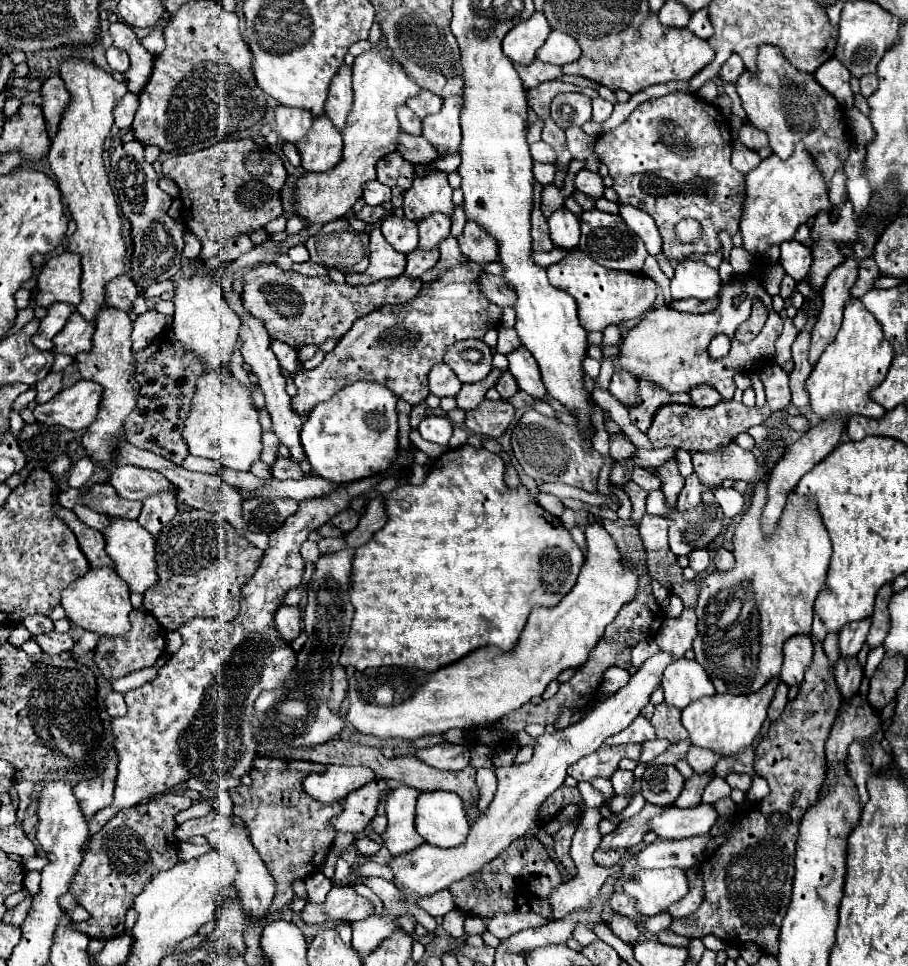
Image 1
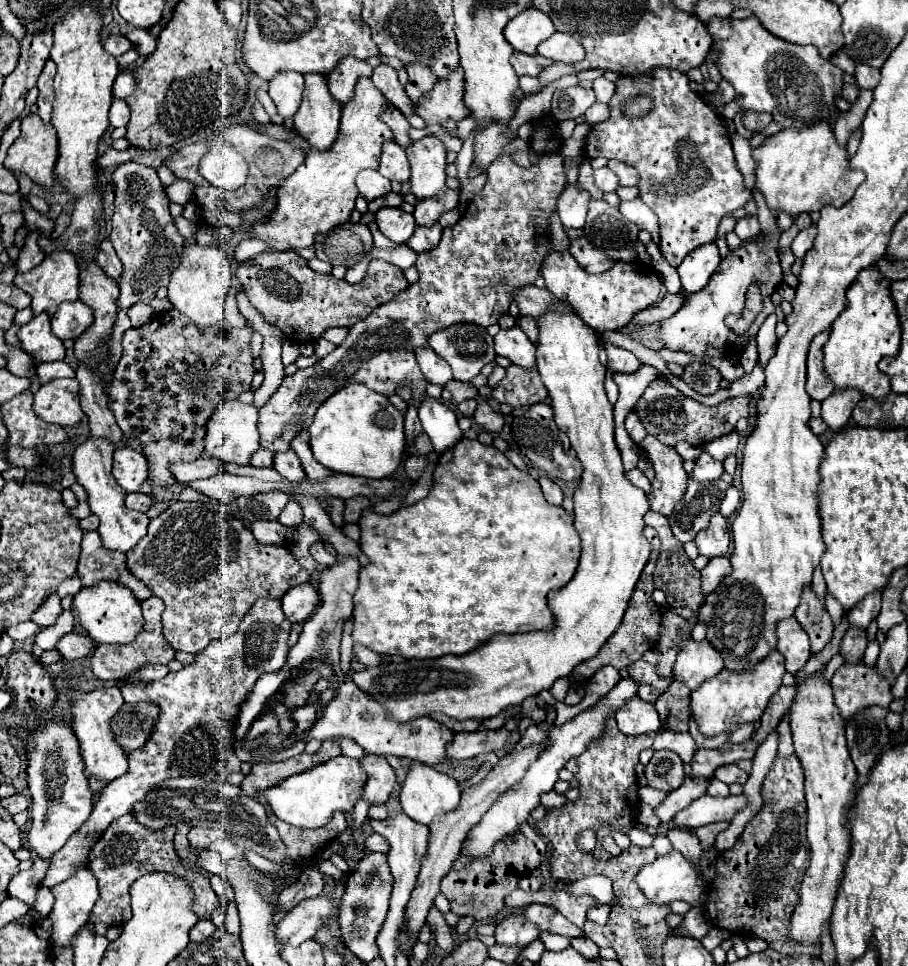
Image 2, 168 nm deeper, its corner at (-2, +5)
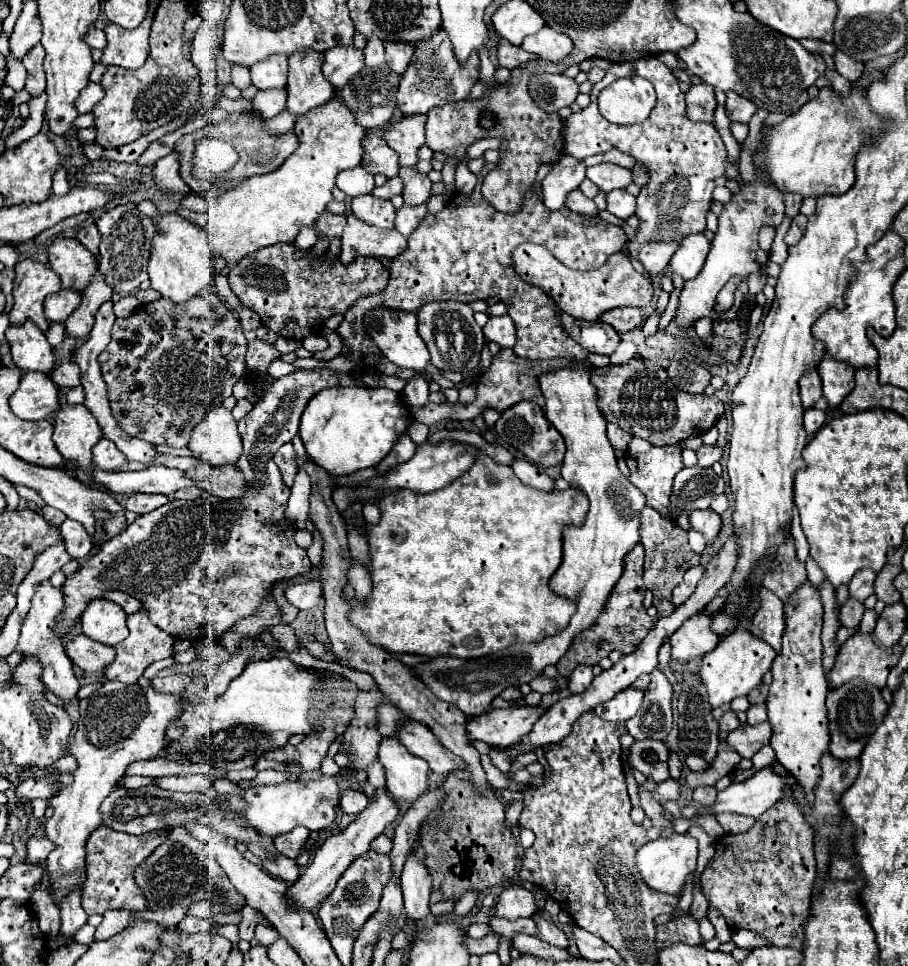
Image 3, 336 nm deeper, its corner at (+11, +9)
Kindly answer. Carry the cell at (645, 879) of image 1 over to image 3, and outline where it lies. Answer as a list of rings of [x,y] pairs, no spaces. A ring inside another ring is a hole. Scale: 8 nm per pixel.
[[[671,834],[671,836],[661,836],[657,840],[647,842],[639,852],[637,852],[637,868],[643,874],[643,880],[649,888],[667,892],[667,894],[679,894],[685,886],[685,878],[695,872],[697,866],[697,840],[691,838],[689,834]]]

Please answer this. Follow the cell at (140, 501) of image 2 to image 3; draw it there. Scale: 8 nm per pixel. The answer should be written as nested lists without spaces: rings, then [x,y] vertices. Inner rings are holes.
[[[131,494],[127,498],[125,510],[135,514],[147,514],[159,506],[163,506],[169,500],[169,496],[155,496],[155,494]]]

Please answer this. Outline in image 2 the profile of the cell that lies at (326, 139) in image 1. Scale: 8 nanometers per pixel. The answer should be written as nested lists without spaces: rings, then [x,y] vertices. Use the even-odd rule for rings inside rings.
[[[306,74],[304,100],[294,116],[294,128],[312,148],[320,152],[332,148],[340,132],[340,110],[342,106],[328,92],[326,78]]]

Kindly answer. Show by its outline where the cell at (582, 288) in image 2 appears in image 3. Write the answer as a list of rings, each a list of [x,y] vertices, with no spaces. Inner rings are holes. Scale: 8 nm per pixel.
[[[521,244],[511,252],[511,262],[515,266],[515,272],[527,282],[533,284],[545,292],[557,302],[557,306],[579,320],[595,322],[599,316],[611,308],[617,306],[635,306],[643,308],[653,298],[653,284],[649,278],[639,274],[629,258],[623,252],[613,254],[601,268],[591,272],[579,272],[563,266],[545,246],[539,244]],[[515,260],[515,262],[513,262]]]

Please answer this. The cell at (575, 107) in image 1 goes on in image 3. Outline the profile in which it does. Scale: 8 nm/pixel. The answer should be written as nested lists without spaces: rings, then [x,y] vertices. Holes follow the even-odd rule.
[[[533,74],[527,82],[533,102],[545,112],[557,112],[563,106],[571,106],[579,94],[579,86],[565,74]]]

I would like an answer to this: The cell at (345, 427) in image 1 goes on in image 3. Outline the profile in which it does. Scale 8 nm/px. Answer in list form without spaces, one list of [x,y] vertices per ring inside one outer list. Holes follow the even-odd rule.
[[[333,386],[325,388],[301,416],[299,436],[309,458],[331,476],[347,476],[377,466],[411,424],[411,412],[399,392],[387,388]]]

